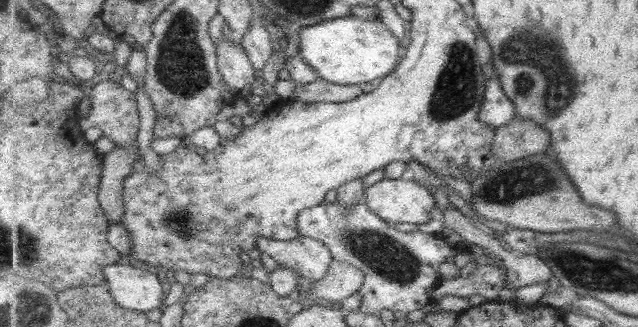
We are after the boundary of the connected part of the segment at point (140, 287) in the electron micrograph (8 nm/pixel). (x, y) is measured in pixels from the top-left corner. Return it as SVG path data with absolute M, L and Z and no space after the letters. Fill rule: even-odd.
M106 265L103 268L105 282L121 306L135 311L164 309L165 287L161 274L151 268L131 265Z

